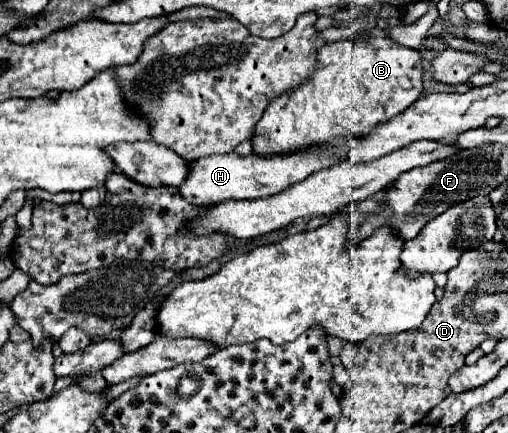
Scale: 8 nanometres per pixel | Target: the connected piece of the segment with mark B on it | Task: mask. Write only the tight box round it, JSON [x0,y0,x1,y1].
[252,27,424,155]

